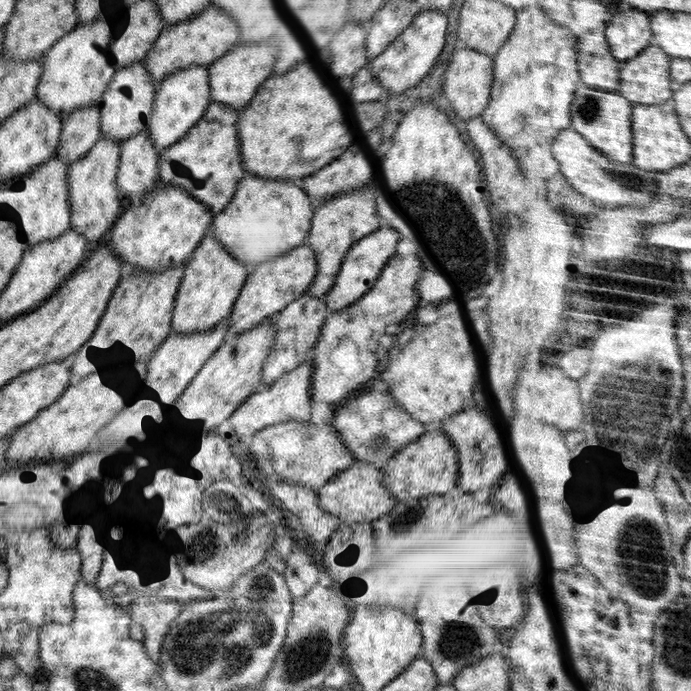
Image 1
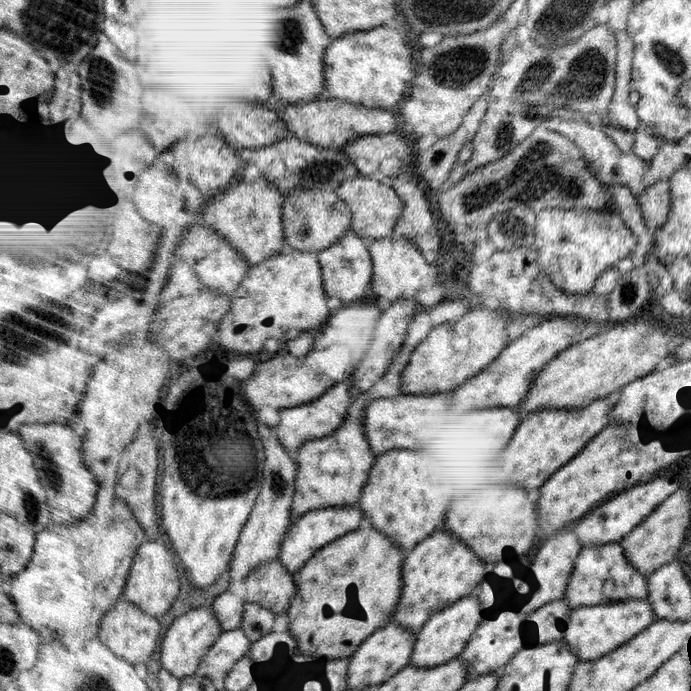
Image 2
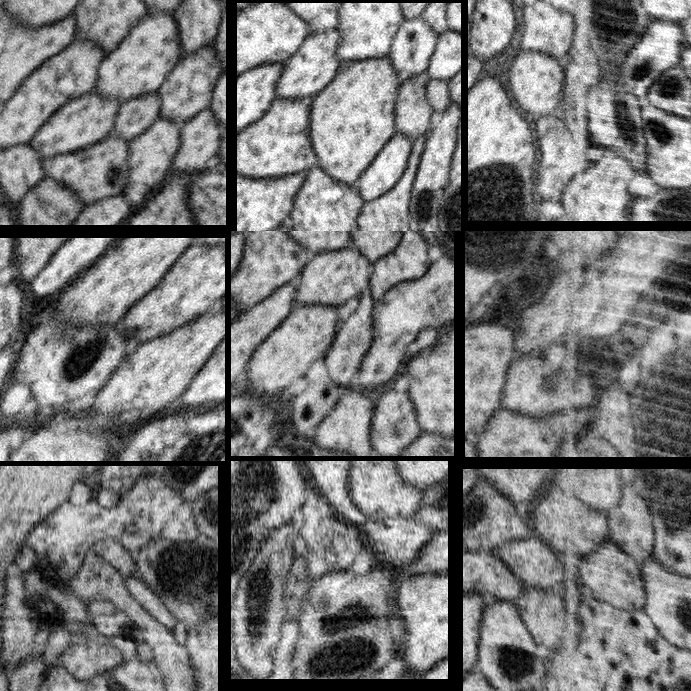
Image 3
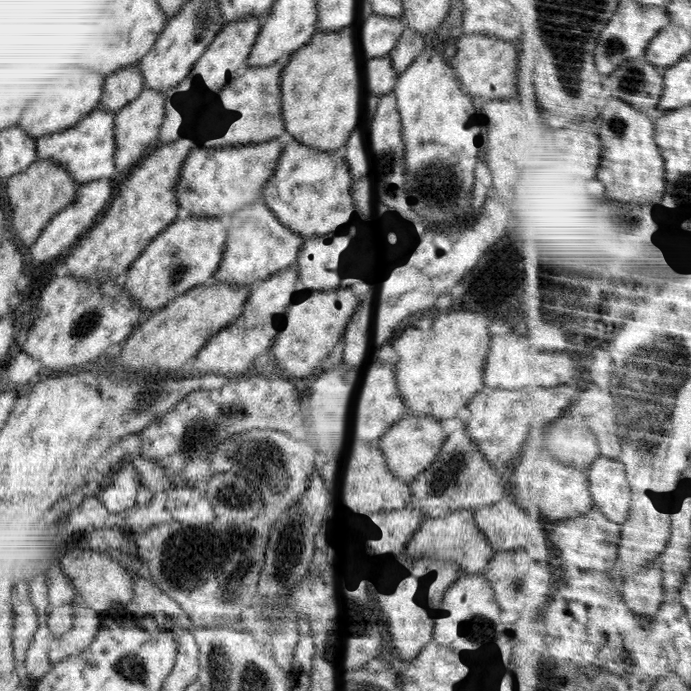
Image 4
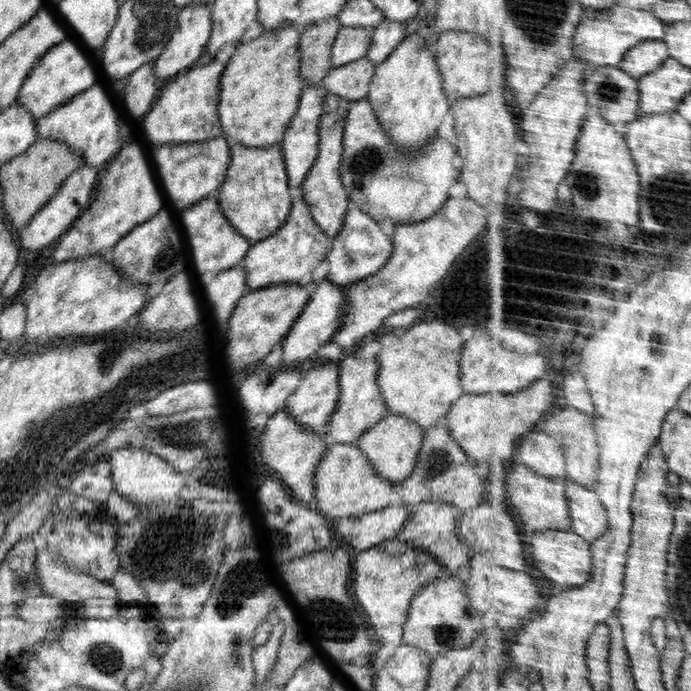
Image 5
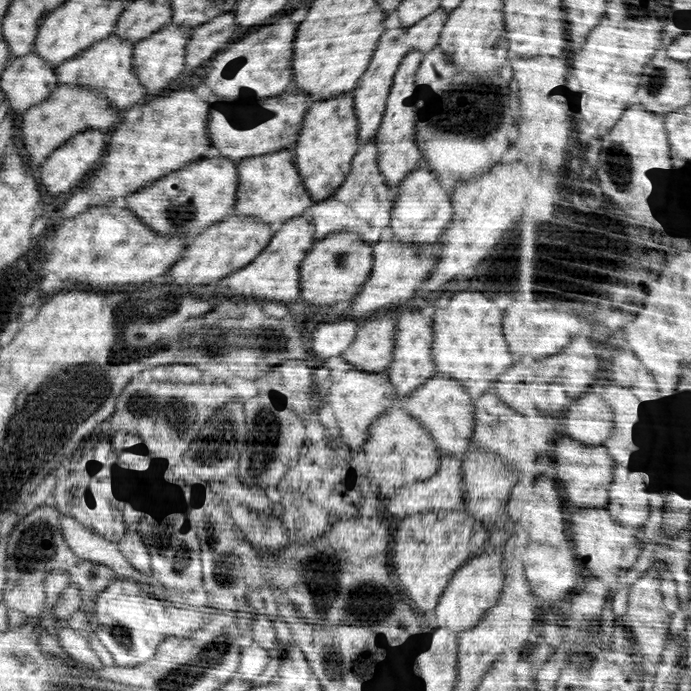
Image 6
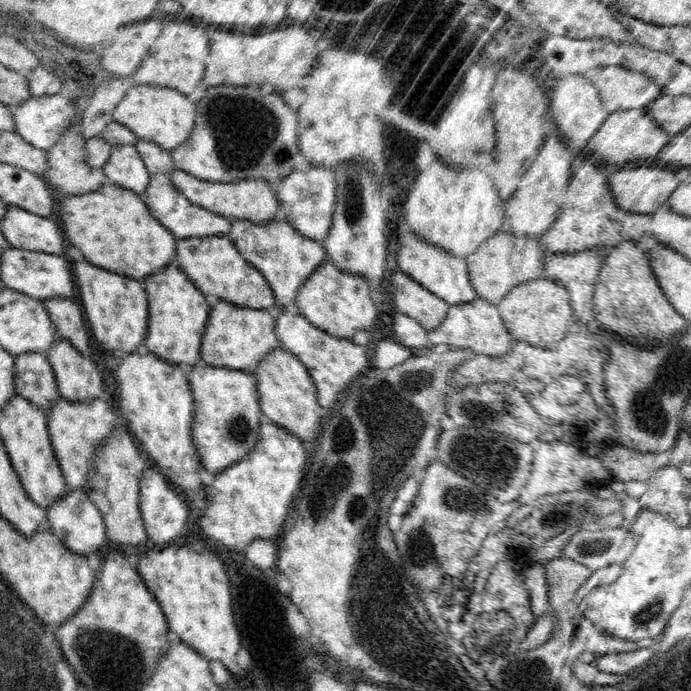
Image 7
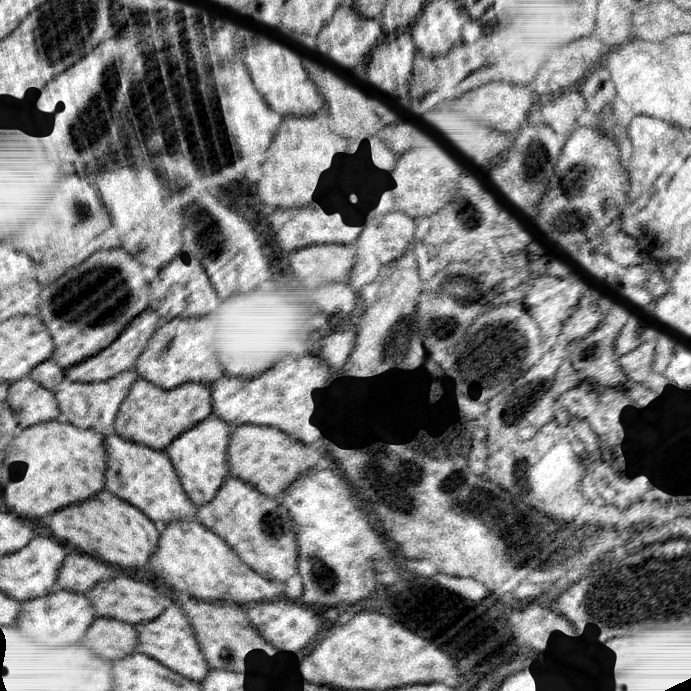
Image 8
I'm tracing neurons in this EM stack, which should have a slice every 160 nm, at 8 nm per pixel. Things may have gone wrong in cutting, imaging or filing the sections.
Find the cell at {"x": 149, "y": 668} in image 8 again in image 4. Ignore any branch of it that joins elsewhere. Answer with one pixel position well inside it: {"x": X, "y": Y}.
{"x": 65, "y": 99}

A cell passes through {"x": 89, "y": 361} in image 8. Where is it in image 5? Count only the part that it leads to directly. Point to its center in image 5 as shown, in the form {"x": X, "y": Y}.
{"x": 328, "y": 201}

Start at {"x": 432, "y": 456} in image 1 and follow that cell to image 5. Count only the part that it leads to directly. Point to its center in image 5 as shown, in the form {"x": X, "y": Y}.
{"x": 392, "y": 444}

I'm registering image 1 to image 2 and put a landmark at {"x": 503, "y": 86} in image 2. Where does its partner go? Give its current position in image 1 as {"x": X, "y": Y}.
{"x": 285, "y": 628}

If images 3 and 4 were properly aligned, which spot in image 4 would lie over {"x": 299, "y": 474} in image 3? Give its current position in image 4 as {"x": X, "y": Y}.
{"x": 317, "y": 476}

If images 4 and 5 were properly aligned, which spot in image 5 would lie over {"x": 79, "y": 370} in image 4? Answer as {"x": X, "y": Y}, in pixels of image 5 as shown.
{"x": 48, "y": 366}

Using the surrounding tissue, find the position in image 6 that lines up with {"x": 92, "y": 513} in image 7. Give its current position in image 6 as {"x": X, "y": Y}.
{"x": 59, "y": 83}

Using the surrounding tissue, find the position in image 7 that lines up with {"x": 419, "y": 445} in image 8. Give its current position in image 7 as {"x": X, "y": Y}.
{"x": 371, "y": 452}

